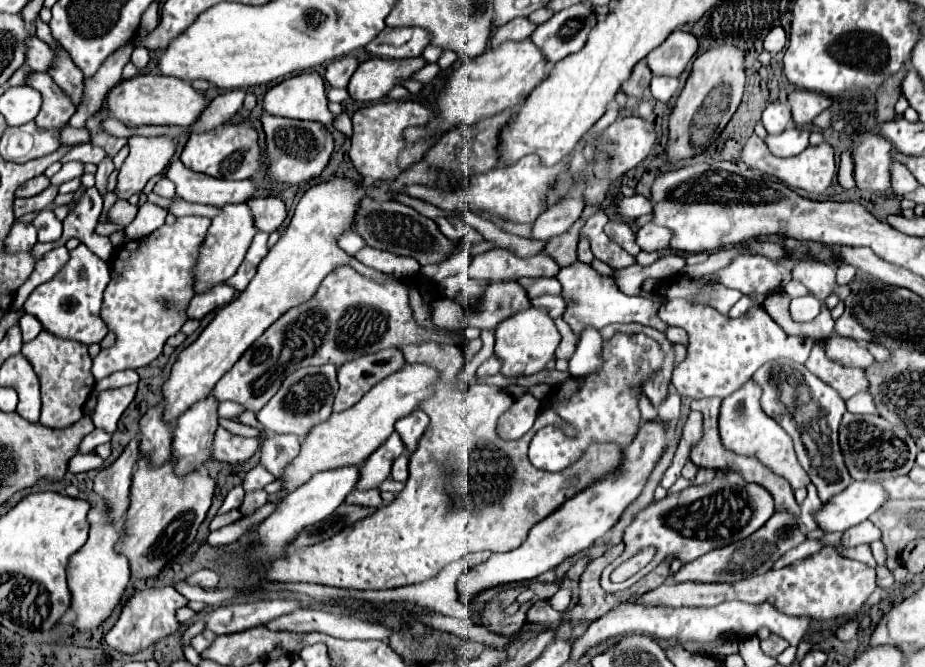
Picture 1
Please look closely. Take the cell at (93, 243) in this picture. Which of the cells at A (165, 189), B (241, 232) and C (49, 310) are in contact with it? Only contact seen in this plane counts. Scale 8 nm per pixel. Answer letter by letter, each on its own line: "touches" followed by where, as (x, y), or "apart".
A: apart
B: apart
C: touches (94, 251)

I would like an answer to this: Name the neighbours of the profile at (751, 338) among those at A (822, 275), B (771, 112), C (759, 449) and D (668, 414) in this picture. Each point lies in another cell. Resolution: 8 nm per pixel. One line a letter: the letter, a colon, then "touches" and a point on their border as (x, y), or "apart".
A: apart
B: apart
C: touches (737, 389)
D: touches (676, 389)

